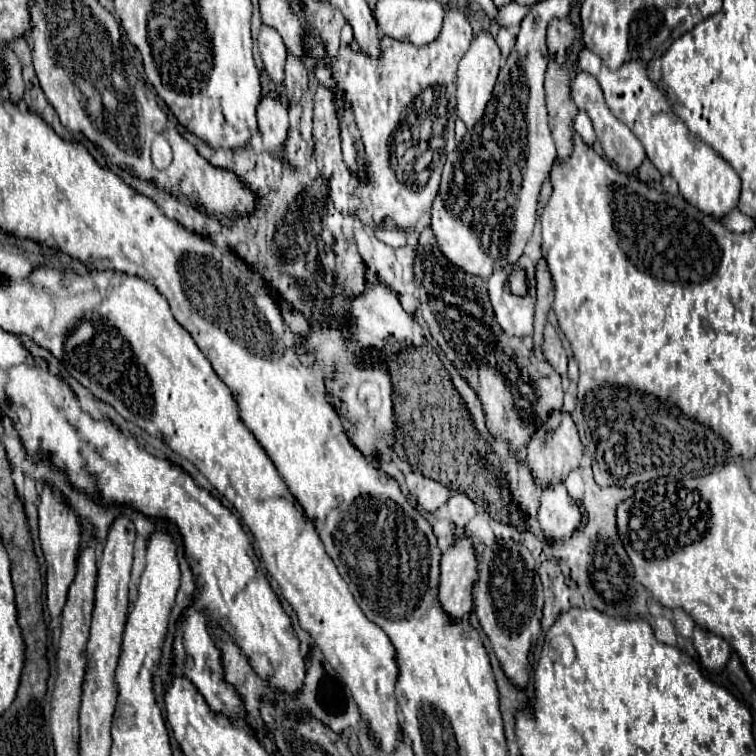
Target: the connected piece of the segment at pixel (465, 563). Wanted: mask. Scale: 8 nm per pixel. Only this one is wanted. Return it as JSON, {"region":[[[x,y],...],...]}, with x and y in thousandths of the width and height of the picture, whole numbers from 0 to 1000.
{"region":[[[602,709],[583,738],[581,794],[586,807],[610,820],[626,804],[626,775],[634,765],[634,741],[620,709]]]}

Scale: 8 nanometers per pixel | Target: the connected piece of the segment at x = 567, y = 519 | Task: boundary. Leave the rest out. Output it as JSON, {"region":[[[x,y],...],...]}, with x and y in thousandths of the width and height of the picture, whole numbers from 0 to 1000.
{"region":[[[729,640],[716,651],[713,693],[726,717],[753,714],[769,690],[763,664],[750,653],[745,640]]]}

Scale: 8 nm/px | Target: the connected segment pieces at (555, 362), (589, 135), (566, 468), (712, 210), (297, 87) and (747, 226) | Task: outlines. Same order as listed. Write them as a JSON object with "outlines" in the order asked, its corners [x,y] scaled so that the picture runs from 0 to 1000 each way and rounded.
{"outlines":[[[[721,429],[721,439],[718,439],[718,468],[721,476],[731,484],[731,489],[737,495],[747,495],[750,492],[750,468],[745,463],[745,455],[739,450],[737,437],[729,429]]],[[[763,146],[761,156],[758,156],[758,169],[769,177],[769,183],[771,183],[779,193],[787,188],[787,177],[784,177],[782,159],[779,159],[779,153],[776,153],[771,146]]],[[[731,545],[726,556],[710,569],[710,574],[705,574],[697,590],[697,616],[713,646],[726,643],[729,638],[745,638],[750,627],[766,616],[769,603],[771,603],[771,590],[769,590],[763,566],[755,550],[747,545]]],[[[771,63],[763,71],[763,90],[784,98],[792,106],[806,146],[848,185],[856,209],[866,217],[866,222],[874,230],[888,230],[896,238],[901,259],[914,267],[914,272],[930,278],[930,283],[940,283],[948,291],[959,288],[970,275],[975,275],[980,254],[980,238],[975,228],[940,193],[914,177],[911,169],[890,151],[877,119],[858,108],[856,85],[851,79],[827,82],[811,95],[790,71]]],[[[382,71],[380,74],[380,87],[377,87],[377,119],[380,119],[380,132],[385,140],[390,138],[398,138],[398,130],[401,130],[401,116],[406,116],[406,101],[409,101],[409,93],[403,90],[403,85]]],[[[970,278],[959,291],[954,291],[964,304],[980,310],[980,307],[993,307],[999,302],[999,288],[980,283],[978,278]]]]}

